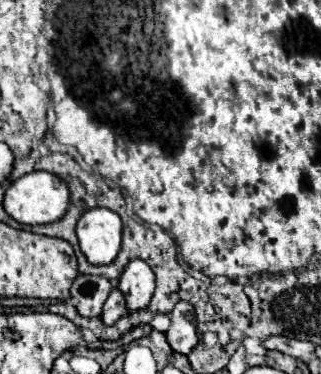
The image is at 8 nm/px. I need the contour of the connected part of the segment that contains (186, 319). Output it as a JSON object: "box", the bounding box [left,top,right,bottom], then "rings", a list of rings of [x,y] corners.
{"box":[165,301,197,355],"rings":[[[179,301],[173,311],[169,313],[171,317],[171,327],[165,333],[171,349],[175,353],[189,355],[191,349],[197,345],[197,331],[195,331],[195,321],[193,321],[193,307],[187,301]]]}

